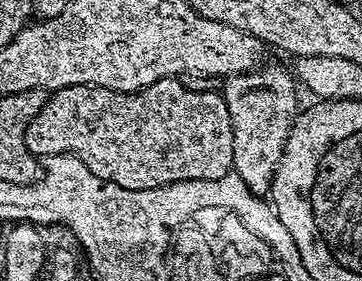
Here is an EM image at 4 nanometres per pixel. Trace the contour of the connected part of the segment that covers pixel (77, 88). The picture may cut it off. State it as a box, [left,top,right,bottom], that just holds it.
[25,77,234,191]

